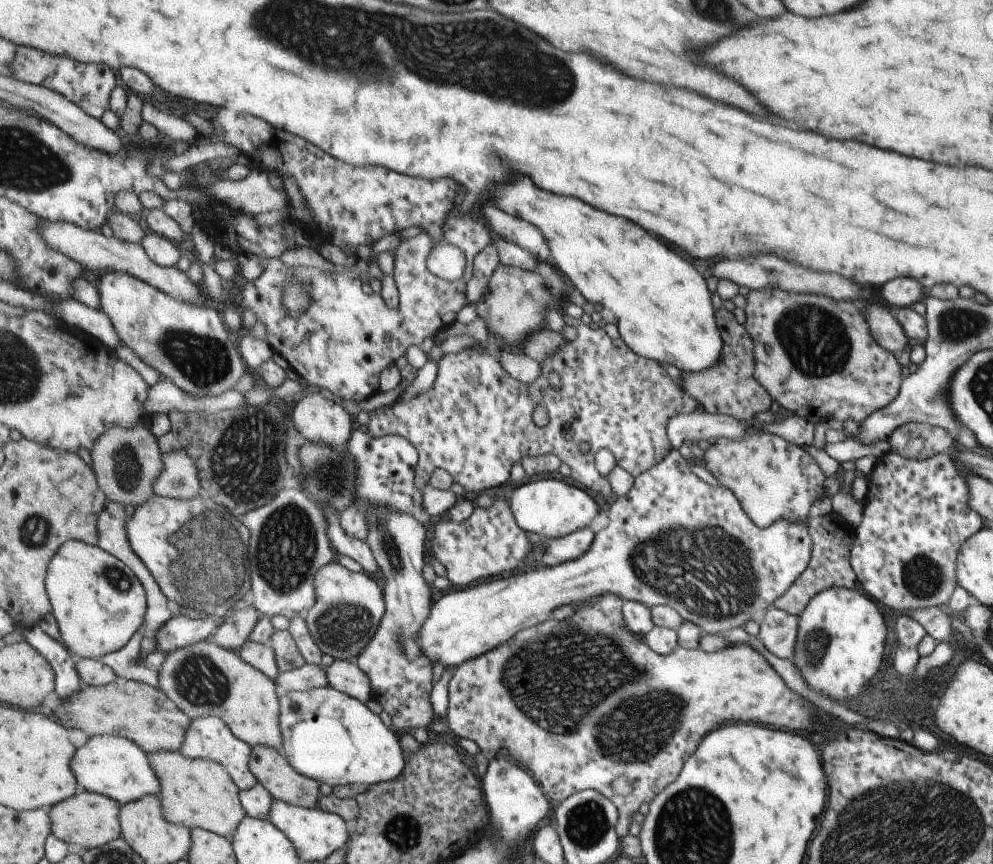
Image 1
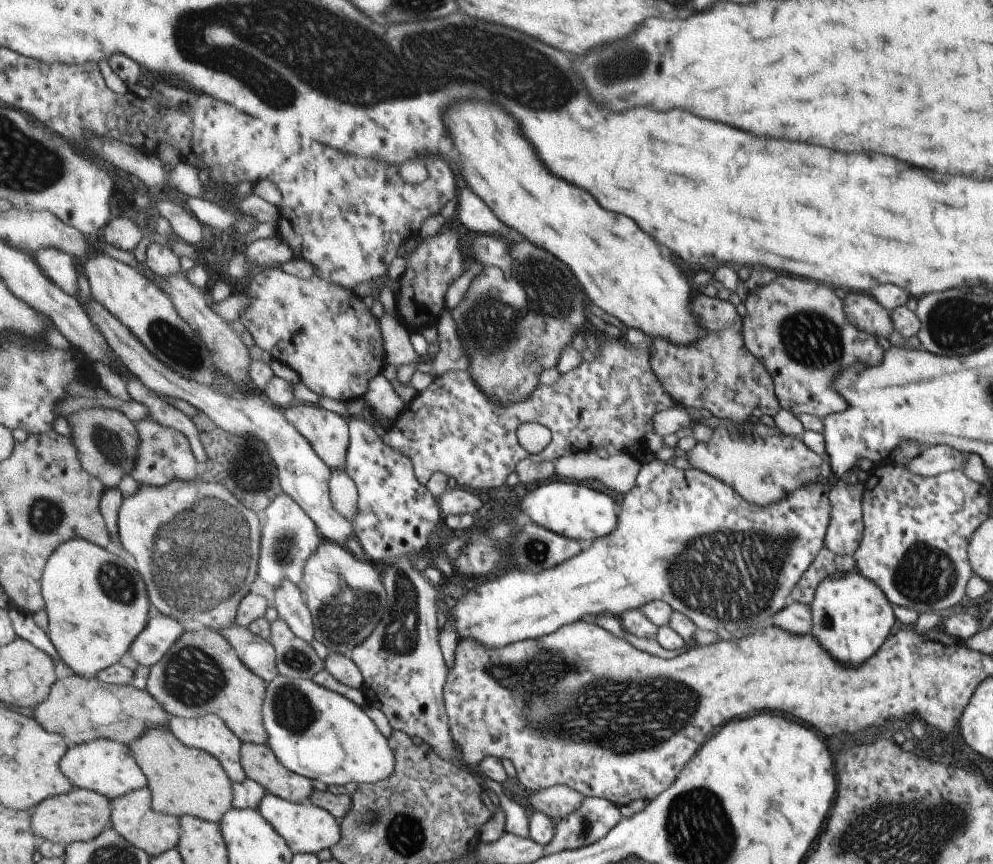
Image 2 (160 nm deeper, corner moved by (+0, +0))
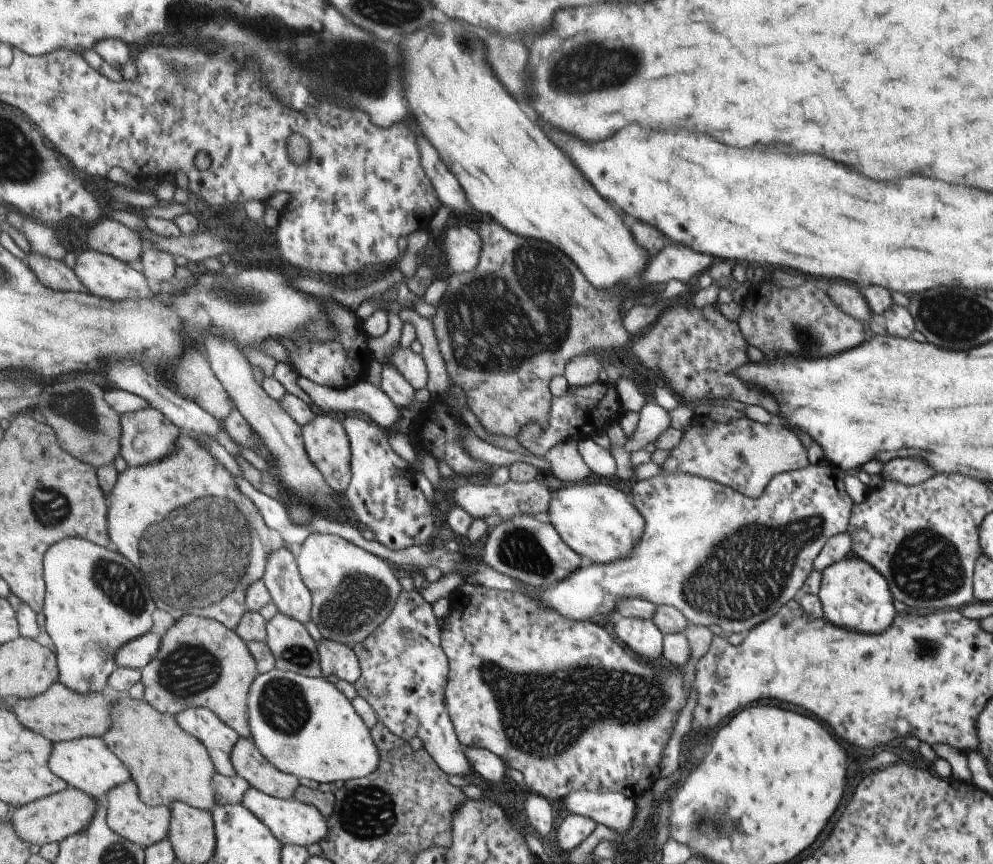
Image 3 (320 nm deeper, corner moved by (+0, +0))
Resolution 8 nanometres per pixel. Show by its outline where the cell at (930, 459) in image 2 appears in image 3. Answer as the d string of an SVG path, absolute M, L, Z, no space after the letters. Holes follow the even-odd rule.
M895 458L895 460L884 463L883 470L880 472L882 479L905 485L921 484L934 474L931 468L923 466L923 460L919 458L905 458L905 460Z

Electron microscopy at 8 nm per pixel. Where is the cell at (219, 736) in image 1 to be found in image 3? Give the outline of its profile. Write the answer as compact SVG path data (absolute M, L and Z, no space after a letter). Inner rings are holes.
M189 708L176 716L178 724L191 736L195 736L211 754L217 773L233 778L237 768L233 765L233 748L242 738L209 708Z

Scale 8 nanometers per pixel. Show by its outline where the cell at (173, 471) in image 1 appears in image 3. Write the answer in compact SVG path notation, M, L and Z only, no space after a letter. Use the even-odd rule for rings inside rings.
M143 408L141 411L124 413L121 415L121 425L123 426L122 458L128 466L155 464L171 456L177 448L177 438L184 431L163 412L155 408Z

